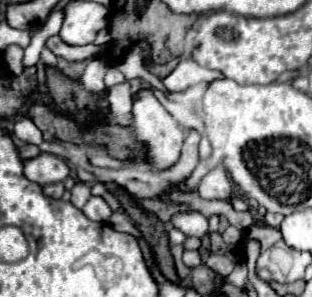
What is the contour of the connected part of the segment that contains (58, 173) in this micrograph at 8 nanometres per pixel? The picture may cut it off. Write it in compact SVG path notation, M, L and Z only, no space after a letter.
M39 153L37 157L23 161L23 169L25 177L39 185L57 183L69 175L69 167L65 165L65 161L51 153Z

